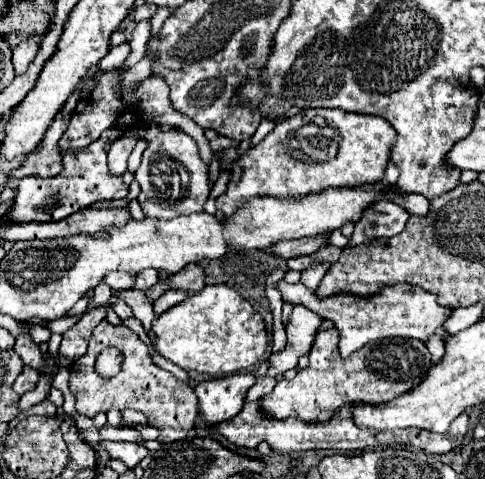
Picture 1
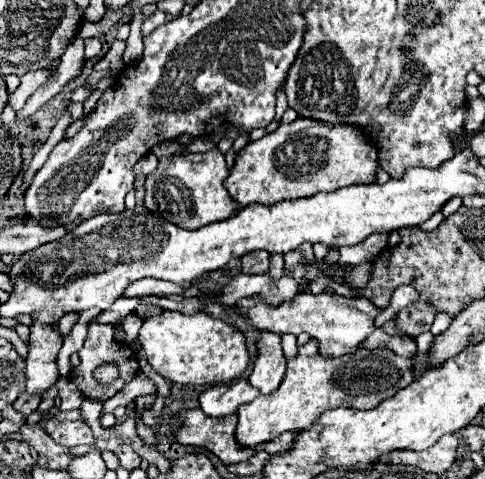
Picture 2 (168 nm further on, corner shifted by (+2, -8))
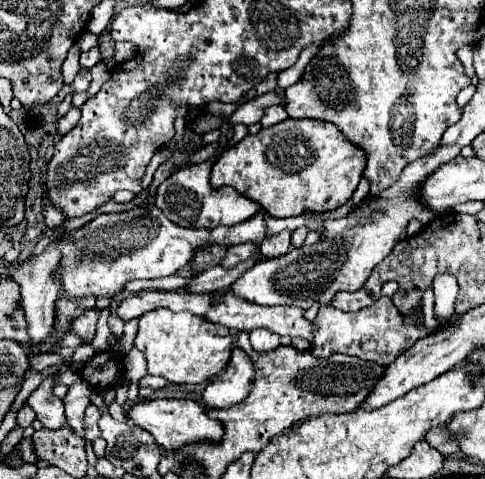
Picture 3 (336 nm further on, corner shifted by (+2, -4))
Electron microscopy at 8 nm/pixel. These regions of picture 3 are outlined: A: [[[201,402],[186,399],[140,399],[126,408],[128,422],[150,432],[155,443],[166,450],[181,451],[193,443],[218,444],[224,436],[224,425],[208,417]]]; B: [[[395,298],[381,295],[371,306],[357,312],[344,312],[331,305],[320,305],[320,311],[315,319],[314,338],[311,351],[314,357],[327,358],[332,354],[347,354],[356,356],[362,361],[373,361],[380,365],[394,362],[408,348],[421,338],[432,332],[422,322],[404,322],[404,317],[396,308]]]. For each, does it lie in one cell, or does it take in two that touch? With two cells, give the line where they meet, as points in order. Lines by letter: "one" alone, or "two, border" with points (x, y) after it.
A: one
B: one

